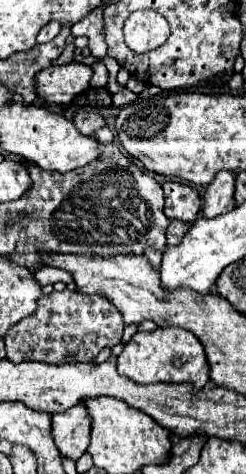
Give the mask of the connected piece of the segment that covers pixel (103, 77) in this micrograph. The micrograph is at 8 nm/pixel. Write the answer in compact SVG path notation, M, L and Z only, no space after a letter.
M95 62L91 68L93 68L91 86L93 86L93 88L105 88L107 82L109 82L109 72L107 72L107 68L103 66L103 62Z

